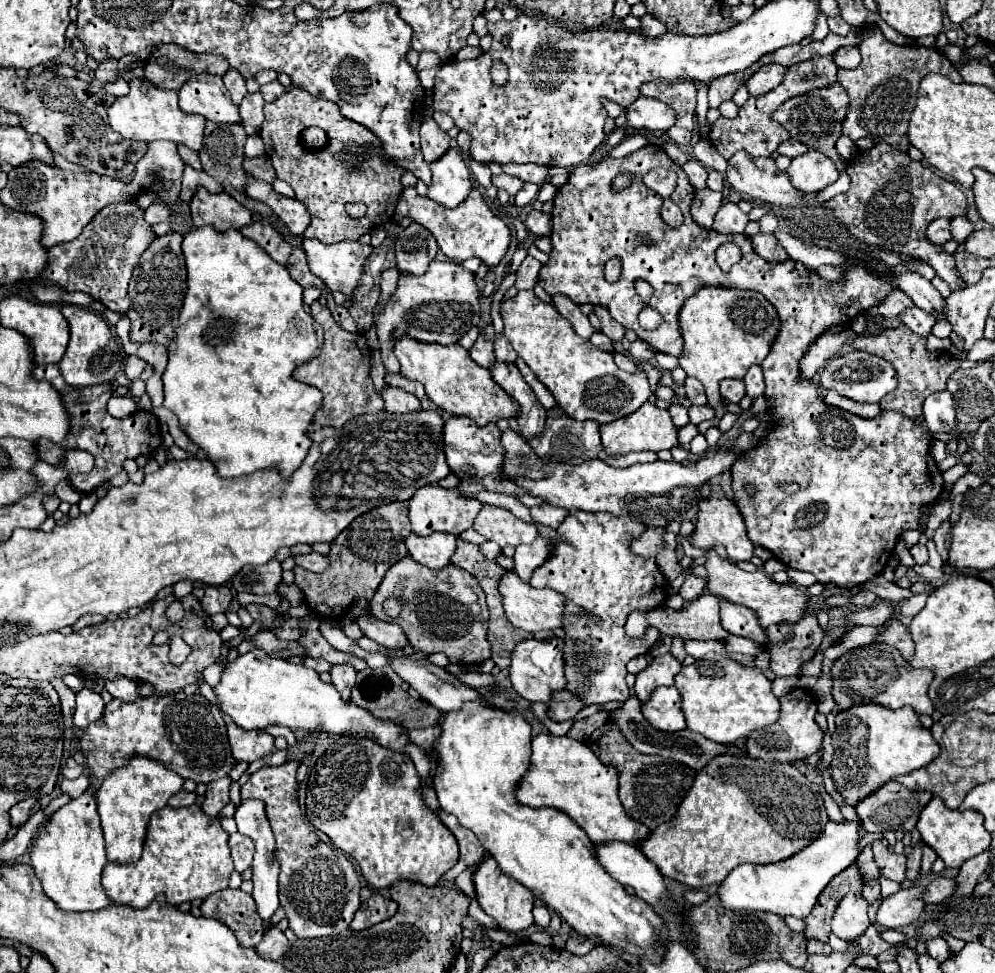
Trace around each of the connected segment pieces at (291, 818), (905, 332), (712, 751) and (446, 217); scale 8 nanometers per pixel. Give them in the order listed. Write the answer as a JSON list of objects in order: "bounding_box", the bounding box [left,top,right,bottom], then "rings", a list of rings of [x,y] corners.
[{"bounding_box":[241,761,361,939],"rings":[[[287,761],[279,767],[261,767],[259,771],[255,771],[251,775],[251,779],[241,785],[241,801],[247,799],[259,799],[265,803],[265,813],[267,819],[271,823],[273,835],[275,835],[275,861],[281,865],[281,873],[279,873],[279,899],[281,899],[281,907],[287,913],[289,919],[289,929],[299,937],[299,939],[317,939],[317,937],[331,937],[337,935],[339,931],[349,929],[349,923],[353,921],[355,911],[359,909],[359,889],[361,889],[361,881],[359,881],[359,873],[355,871],[353,863],[333,845],[329,845],[327,837],[323,833],[319,833],[313,825],[309,825],[299,809],[299,801],[297,801],[297,769],[299,763],[295,761]]]},{"bounding_box":[853,327,957,419],"rings":[[[895,327],[895,329],[887,329],[879,335],[857,335],[853,339],[853,347],[879,355],[883,359],[887,359],[899,373],[899,387],[885,395],[883,401],[879,403],[881,409],[891,409],[891,411],[899,411],[909,419],[919,419],[921,417],[921,407],[923,401],[937,391],[945,389],[945,383],[949,379],[949,375],[957,369],[957,359],[951,357],[947,351],[927,351],[925,349],[925,337],[915,335],[909,327]]]},{"bounding_box":[609,697,725,771],"rings":[[[629,697],[627,701],[623,701],[623,705],[619,709],[609,711],[609,721],[615,723],[615,727],[619,727],[619,731],[623,733],[623,737],[639,751],[639,753],[647,753],[647,755],[661,755],[665,759],[673,759],[679,763],[687,763],[689,767],[693,767],[695,771],[699,771],[701,767],[705,767],[715,755],[725,751],[725,745],[715,743],[705,739],[699,733],[693,733],[689,729],[681,729],[675,733],[667,733],[667,731],[659,731],[655,727],[651,727],[647,723],[647,719],[643,719],[641,715],[641,703],[637,697]]]},{"bounding_box":[395,187,509,267],"rings":[[[407,187],[399,199],[395,217],[399,217],[399,219],[409,217],[411,221],[427,227],[435,235],[443,255],[449,259],[455,259],[455,261],[479,257],[489,267],[493,267],[503,259],[503,255],[509,247],[509,227],[487,207],[487,203],[483,201],[483,197],[477,189],[471,189],[471,195],[459,207],[447,209],[427,197],[415,195],[415,187]]]}]

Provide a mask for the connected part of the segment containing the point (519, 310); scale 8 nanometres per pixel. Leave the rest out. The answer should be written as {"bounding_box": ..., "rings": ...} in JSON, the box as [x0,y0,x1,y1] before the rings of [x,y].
{"bounding_box":[501,291,651,423],"rings":[[[519,291],[501,305],[505,335],[517,355],[529,365],[535,377],[551,391],[555,403],[573,419],[593,419],[611,423],[637,411],[651,395],[647,377],[621,371],[611,353],[593,347],[581,339],[571,323],[551,305],[541,301],[533,291]]]}

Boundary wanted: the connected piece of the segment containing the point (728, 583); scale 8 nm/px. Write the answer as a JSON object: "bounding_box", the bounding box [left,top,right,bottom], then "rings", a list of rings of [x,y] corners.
{"bounding_box":[705,549,807,627],"rings":[[[715,549],[707,551],[705,569],[709,573],[709,577],[707,577],[707,589],[713,595],[717,595],[719,599],[723,599],[723,601],[745,605],[745,607],[753,609],[757,613],[757,617],[759,617],[761,627],[769,627],[769,625],[783,623],[783,621],[795,623],[795,621],[799,621],[803,617],[803,611],[807,607],[807,595],[805,595],[805,589],[799,587],[799,585],[789,585],[789,583],[781,585],[781,583],[775,583],[763,571],[745,573],[735,563],[719,557],[719,553]]]}

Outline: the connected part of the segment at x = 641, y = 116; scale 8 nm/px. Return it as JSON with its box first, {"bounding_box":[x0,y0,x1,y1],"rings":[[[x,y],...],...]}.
{"bounding_box":[625,97,675,131],"rings":[[[639,97],[625,109],[627,123],[635,129],[667,131],[675,123],[675,111],[665,103],[649,97]]]}

